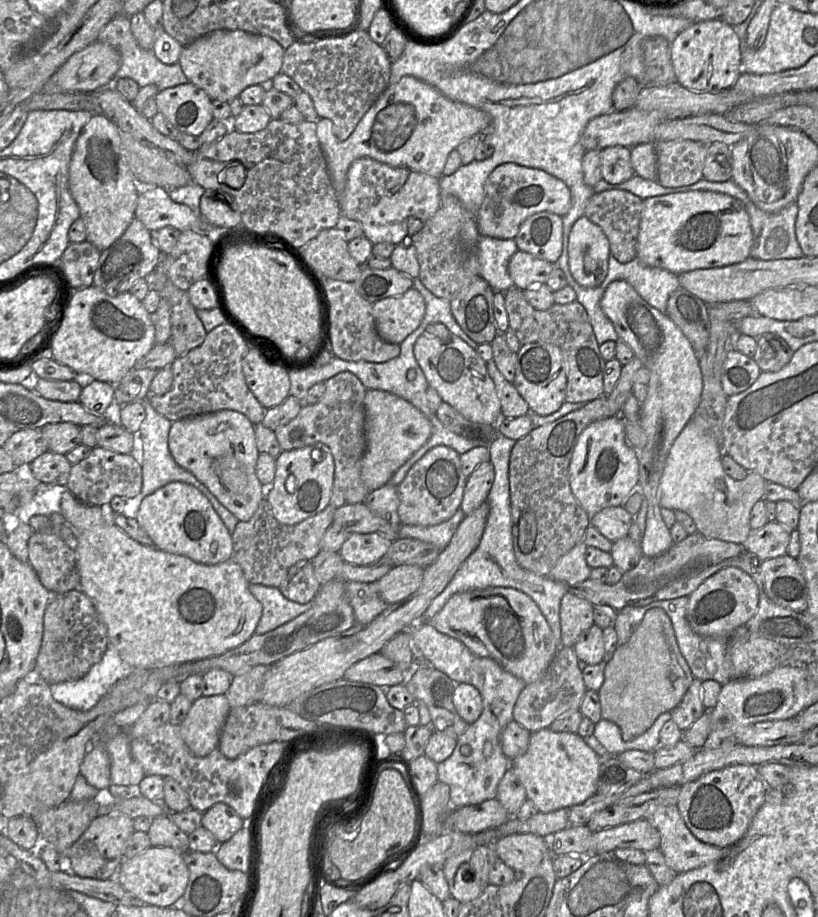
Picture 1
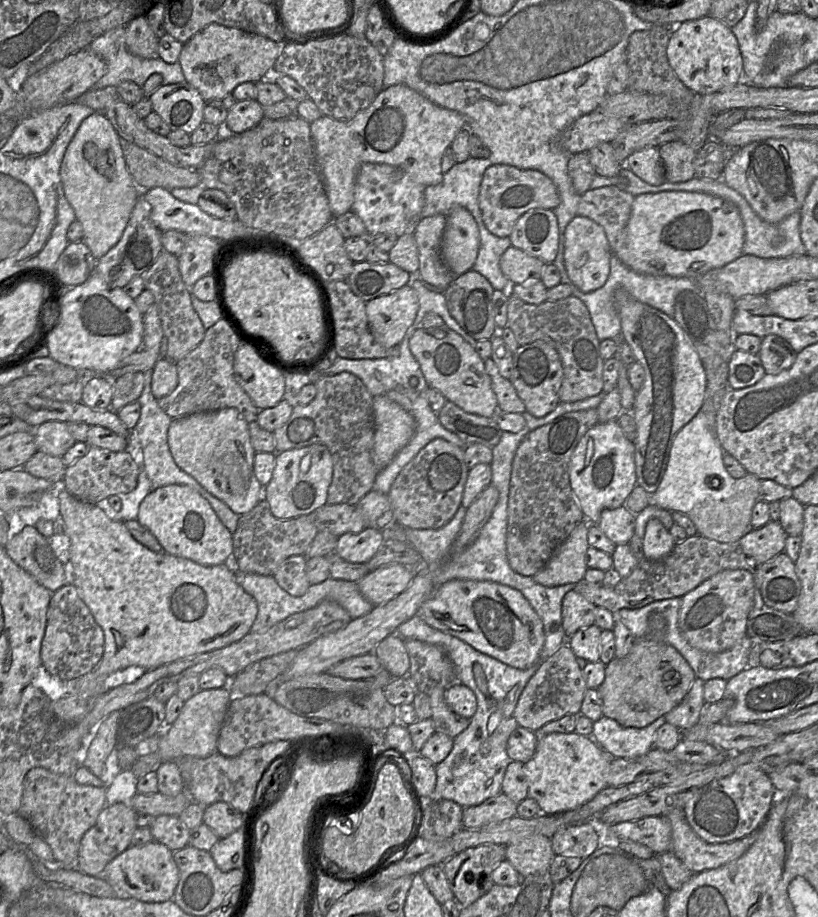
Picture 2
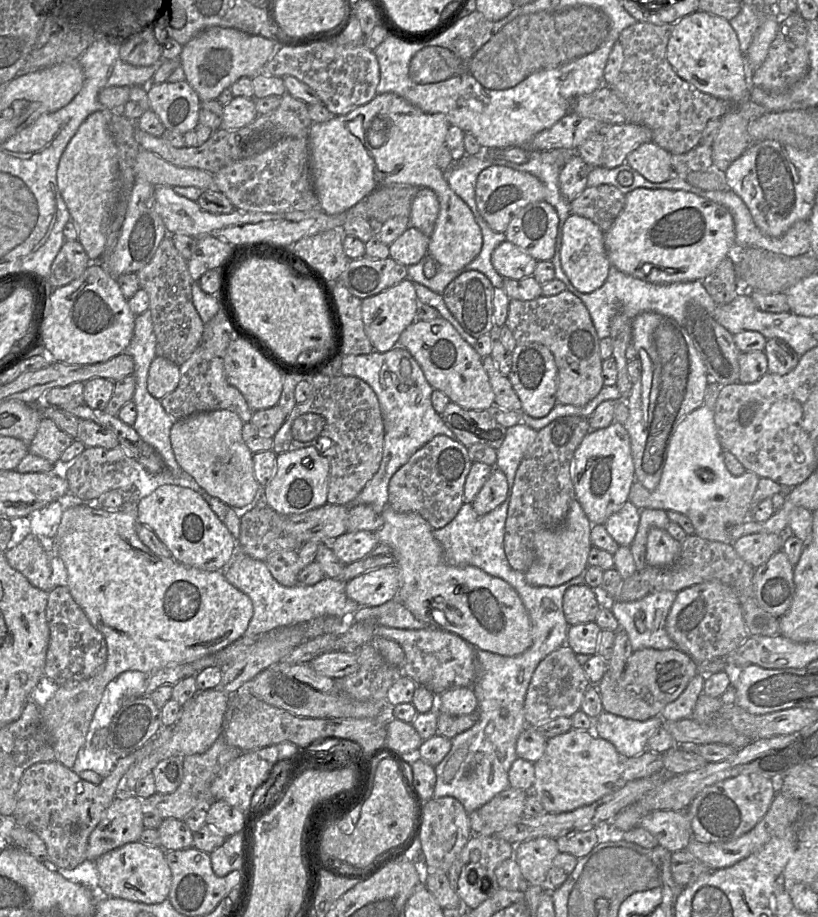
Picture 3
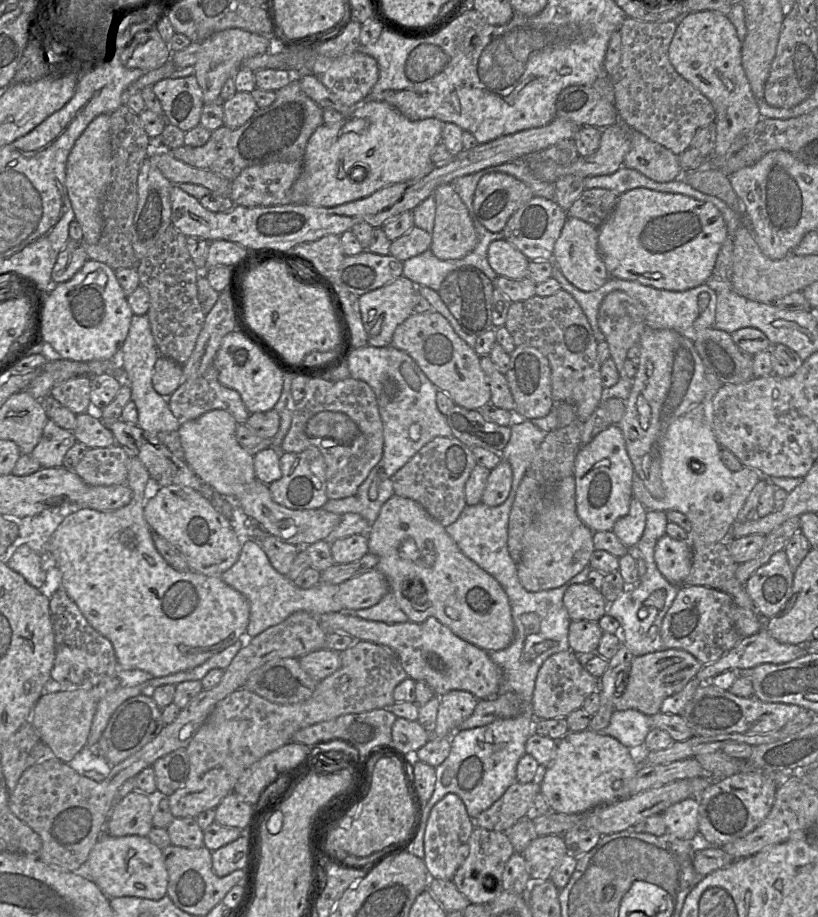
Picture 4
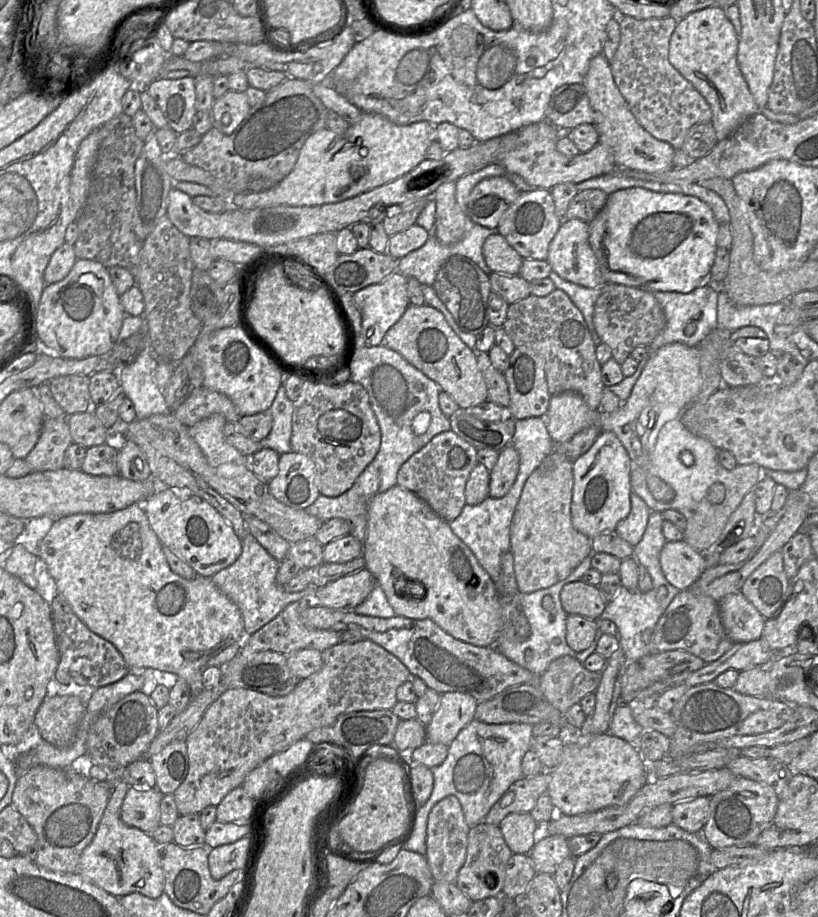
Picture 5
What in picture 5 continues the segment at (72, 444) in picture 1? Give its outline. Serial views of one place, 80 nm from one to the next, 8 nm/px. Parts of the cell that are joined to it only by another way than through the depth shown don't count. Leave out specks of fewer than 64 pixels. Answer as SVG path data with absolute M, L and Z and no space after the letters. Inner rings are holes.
M67 416L44 418L39 439L24 460L32 471L61 469L64 453L72 443Z

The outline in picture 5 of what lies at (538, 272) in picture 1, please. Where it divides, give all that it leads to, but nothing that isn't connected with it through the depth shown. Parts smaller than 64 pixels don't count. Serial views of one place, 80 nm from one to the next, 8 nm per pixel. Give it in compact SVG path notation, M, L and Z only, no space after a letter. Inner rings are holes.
M499 233L486 238L482 254L492 272L511 276L519 275L523 258Z

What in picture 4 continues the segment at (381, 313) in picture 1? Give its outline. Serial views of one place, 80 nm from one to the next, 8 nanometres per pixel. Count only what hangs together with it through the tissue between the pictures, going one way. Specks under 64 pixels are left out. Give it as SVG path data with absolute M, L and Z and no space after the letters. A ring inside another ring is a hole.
M400 276L378 289L359 296L360 314L368 346L378 348L390 346L397 326L413 314L415 292L416 286L404 276Z

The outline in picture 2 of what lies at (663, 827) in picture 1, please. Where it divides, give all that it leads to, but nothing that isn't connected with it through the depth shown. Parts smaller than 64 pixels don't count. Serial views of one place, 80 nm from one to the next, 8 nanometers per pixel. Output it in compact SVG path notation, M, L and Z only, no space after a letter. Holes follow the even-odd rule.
M683 810L665 815L671 825L671 852L692 872L715 869L742 856L755 842L758 831L731 842L708 843L697 836Z

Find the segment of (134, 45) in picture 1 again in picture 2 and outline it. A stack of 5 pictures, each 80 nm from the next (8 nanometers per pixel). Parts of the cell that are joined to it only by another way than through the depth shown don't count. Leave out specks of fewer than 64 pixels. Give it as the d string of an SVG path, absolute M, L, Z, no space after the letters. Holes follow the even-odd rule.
M126 26L114 28L97 37L89 45L89 49L99 56L107 65L107 73L94 85L92 89L102 89L107 86L117 87L123 81L132 81L142 87L146 80L154 73L162 76L162 85L182 83L185 77L179 62L166 63L160 57L144 59L132 55L126 47Z

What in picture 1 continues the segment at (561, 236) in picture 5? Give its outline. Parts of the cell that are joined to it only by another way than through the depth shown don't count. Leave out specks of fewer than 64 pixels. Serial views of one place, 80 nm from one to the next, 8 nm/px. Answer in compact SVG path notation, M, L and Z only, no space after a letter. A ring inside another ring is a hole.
M586 216L573 225L568 238L568 262L575 281L587 288L599 286L608 272L609 241Z

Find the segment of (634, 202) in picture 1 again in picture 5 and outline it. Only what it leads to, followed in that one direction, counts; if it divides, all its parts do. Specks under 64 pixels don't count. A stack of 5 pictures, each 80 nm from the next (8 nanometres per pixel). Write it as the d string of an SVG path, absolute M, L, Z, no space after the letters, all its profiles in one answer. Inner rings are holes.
M598 189L579 191L571 200L564 219L578 219L590 223L604 208L608 194Z

